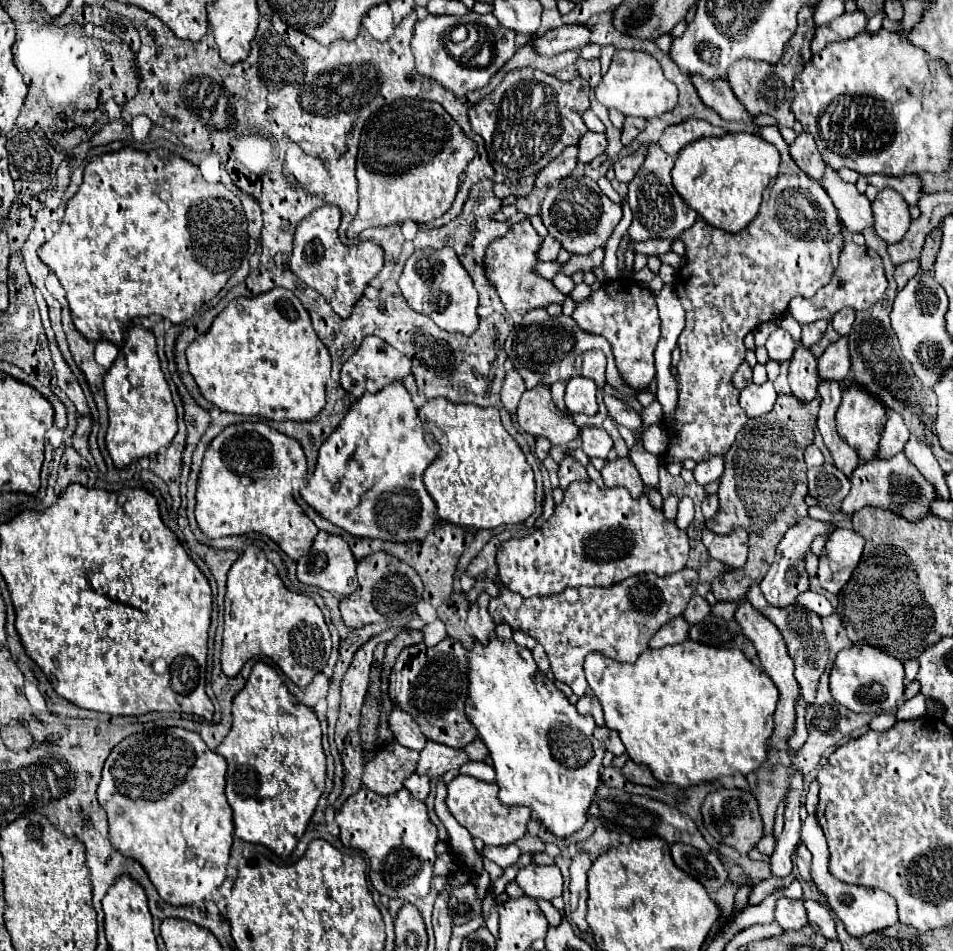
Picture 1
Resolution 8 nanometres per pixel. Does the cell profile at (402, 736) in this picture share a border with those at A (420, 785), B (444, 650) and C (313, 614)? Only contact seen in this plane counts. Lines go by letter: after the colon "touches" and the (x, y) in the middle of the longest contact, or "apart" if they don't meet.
A: apart
B: touches (413, 719)
C: apart

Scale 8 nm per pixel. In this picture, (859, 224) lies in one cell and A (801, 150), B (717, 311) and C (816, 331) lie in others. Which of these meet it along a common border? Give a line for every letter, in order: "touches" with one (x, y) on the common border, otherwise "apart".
A: touches (823, 174)
B: touches (833, 205)
C: apart

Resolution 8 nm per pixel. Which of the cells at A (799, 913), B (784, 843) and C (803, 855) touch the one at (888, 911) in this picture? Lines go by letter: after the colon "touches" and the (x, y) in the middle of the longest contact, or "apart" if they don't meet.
A: apart
B: touches (800, 831)
C: touches (811, 872)

